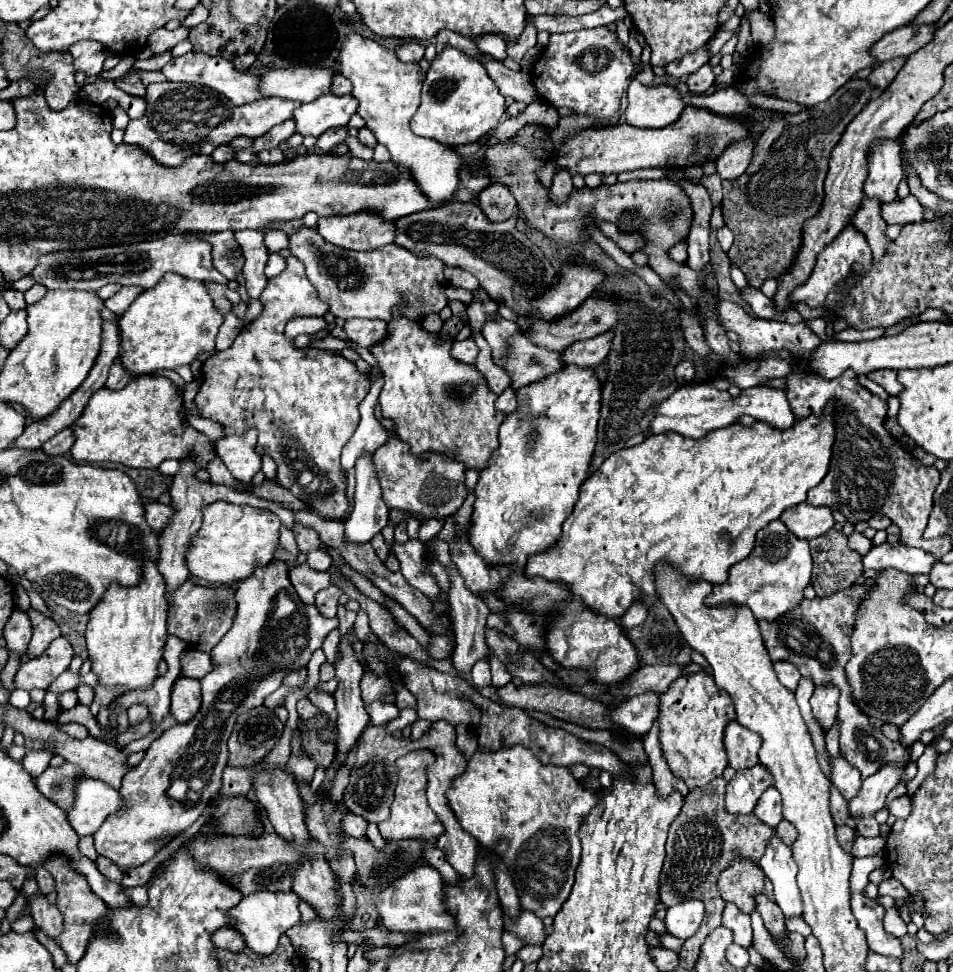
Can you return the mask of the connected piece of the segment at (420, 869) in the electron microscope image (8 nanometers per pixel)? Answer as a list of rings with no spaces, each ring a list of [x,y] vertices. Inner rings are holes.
[[[416,866],[412,872],[406,872],[404,876],[400,876],[400,880],[388,884],[388,888],[380,890],[376,894],[376,910],[380,914],[382,924],[392,930],[392,932],[430,932],[430,930],[450,930],[454,928],[454,916],[446,910],[444,906],[444,898],[442,898],[442,890],[444,890],[444,880],[438,874],[438,870],[434,870],[432,866]]]

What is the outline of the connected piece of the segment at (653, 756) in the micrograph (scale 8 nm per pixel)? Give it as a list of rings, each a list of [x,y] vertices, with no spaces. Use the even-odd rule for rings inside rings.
[[[656,722],[650,728],[650,732],[644,736],[642,742],[644,742],[644,750],[648,754],[648,764],[652,768],[652,782],[656,786],[656,796],[666,798],[672,792],[680,792],[682,796],[686,796],[688,786],[670,772],[670,768],[662,756],[662,750],[658,744],[658,724]]]

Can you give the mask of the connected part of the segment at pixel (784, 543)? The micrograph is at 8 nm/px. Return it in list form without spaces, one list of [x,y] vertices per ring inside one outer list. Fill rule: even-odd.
[[[774,520],[758,532],[752,554],[728,570],[728,580],[724,584],[714,584],[712,594],[706,596],[706,606],[716,606],[722,602],[744,604],[754,612],[756,620],[764,618],[772,622],[804,598],[804,588],[810,584],[810,576],[812,556],[808,542],[796,538],[780,520]]]

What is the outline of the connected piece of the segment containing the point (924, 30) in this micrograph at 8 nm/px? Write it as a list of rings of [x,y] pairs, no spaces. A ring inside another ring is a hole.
[[[906,24],[892,32],[888,32],[880,42],[872,46],[872,56],[878,62],[886,62],[892,58],[908,58],[920,46],[928,44],[936,34],[936,24]]]

